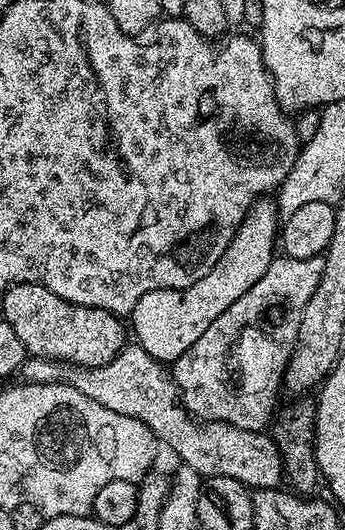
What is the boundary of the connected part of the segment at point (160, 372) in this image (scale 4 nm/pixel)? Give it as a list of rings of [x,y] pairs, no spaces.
[[[126,345],[115,356],[115,360],[102,366],[70,366],[52,362],[49,358],[29,356],[21,366],[19,374],[24,381],[35,384],[66,382],[67,385],[83,392],[83,396],[95,400],[95,404],[103,404],[103,408],[111,408],[111,412],[119,412],[123,416],[131,416],[147,424],[147,428],[151,428],[158,443],[162,447],[170,446],[181,457],[180,461],[186,466],[195,468],[195,472],[199,472],[202,479],[227,476],[231,480],[239,480],[253,490],[275,490],[282,485],[285,469],[281,463],[279,448],[273,443],[268,433],[259,430],[244,430],[241,426],[232,426],[226,422],[207,422],[191,416],[185,408],[177,383],[173,381],[172,373],[162,363],[156,362],[142,346]]]

